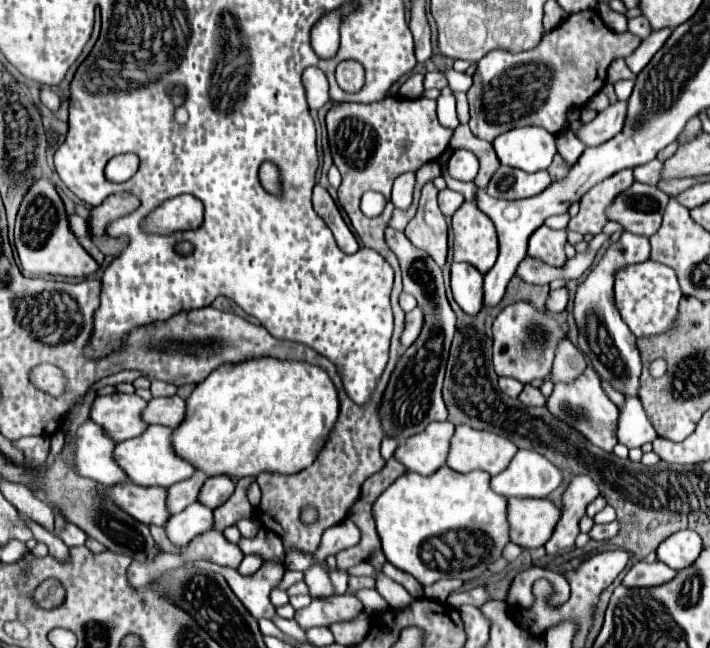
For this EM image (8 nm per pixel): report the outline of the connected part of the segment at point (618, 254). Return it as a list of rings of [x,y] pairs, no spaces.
[[[623,232],[619,242],[613,244],[597,268],[587,276],[587,280],[577,288],[575,294],[575,322],[579,326],[579,348],[591,360],[597,374],[609,382],[617,392],[625,396],[639,396],[641,388],[641,356],[637,350],[637,338],[629,332],[627,324],[619,316],[613,300],[613,274],[625,264],[637,264],[649,260],[649,238],[641,234]]]

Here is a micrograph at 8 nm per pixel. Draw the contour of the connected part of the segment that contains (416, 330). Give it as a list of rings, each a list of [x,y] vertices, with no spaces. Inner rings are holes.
[[[415,308],[405,316],[405,332],[401,336],[401,346],[403,348],[409,348],[417,340],[423,324],[425,324],[425,314],[421,312],[421,308]]]

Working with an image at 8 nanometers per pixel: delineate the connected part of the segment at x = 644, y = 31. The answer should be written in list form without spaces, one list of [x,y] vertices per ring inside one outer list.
[[[643,16],[629,20],[627,28],[629,28],[629,32],[635,32],[635,36],[639,36],[639,38],[647,38],[651,34],[651,26],[647,20],[643,20]]]

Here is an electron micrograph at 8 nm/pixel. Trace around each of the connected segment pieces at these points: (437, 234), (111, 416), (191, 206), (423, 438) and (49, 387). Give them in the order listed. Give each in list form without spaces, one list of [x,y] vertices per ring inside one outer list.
[[[427,182],[421,188],[417,214],[407,224],[405,234],[417,248],[425,250],[437,262],[439,268],[443,268],[449,252],[447,230],[447,222],[437,206],[437,188],[431,182]]]
[[[111,394],[111,396],[97,396],[93,402],[91,420],[105,428],[105,432],[117,440],[129,440],[141,436],[147,424],[141,420],[141,412],[145,410],[145,400],[137,394]]]
[[[181,194],[167,200],[145,220],[149,232],[169,234],[175,230],[193,230],[203,222],[203,202],[191,194]]]
[[[433,422],[417,436],[407,438],[407,442],[395,450],[395,458],[407,466],[409,472],[429,476],[445,466],[453,432],[455,426],[451,422]]]
[[[41,364],[31,372],[31,380],[37,382],[37,386],[43,392],[53,392],[59,396],[63,392],[63,374],[57,366],[53,364]]]

